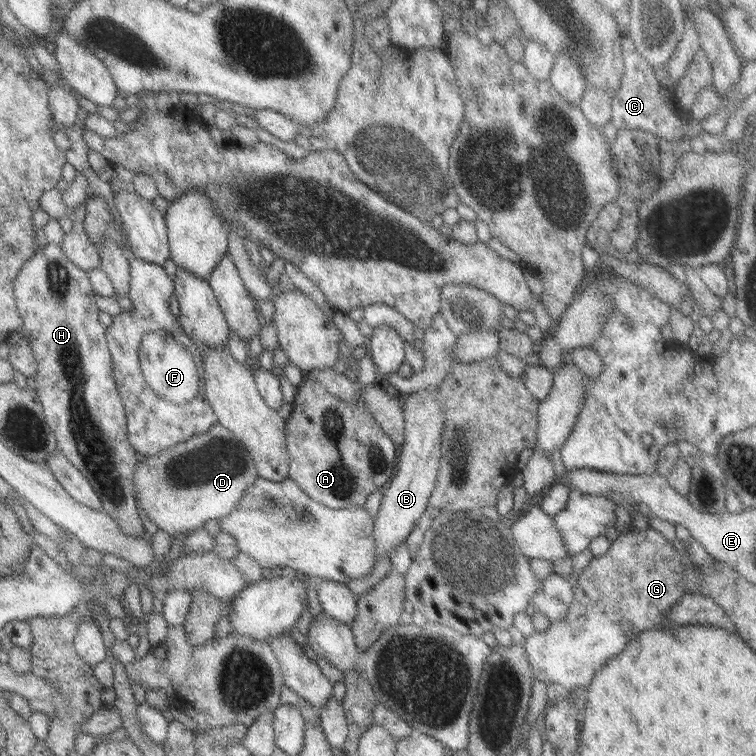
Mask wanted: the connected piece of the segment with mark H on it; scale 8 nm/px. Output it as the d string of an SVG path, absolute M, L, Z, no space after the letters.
M47 244L36 251L20 269L20 272L14 279L14 296L16 296L16 307L23 324L23 337L30 343L34 358L36 359L37 369L33 376L35 380L35 391L37 392L39 402L42 405L45 424L50 427L56 440L57 452L64 455L82 474L90 481L92 488L98 493L103 504L104 512L108 513L114 522L123 530L123 533L130 538L143 538L146 534L138 515L138 504L136 504L135 490L133 487L133 472L137 467L138 458L136 451L128 441L126 411L122 404L121 396L117 391L117 384L113 377L112 359L109 348L107 347L107 336L105 335L104 326L98 321L98 308L94 300L93 289L87 272L74 266L70 260L63 255L58 244Z

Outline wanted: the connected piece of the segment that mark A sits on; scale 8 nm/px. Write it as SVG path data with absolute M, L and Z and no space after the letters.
M369 353L360 362L360 381L357 382L359 401L346 402L332 396L319 382L305 379L297 387L292 403L292 411L285 420L286 448L289 456L288 479L294 482L318 504L326 508L358 508L366 504L366 498L374 490L383 490L396 472L397 447L376 422L374 415L364 404L360 385L366 385L379 380L379 374Z

